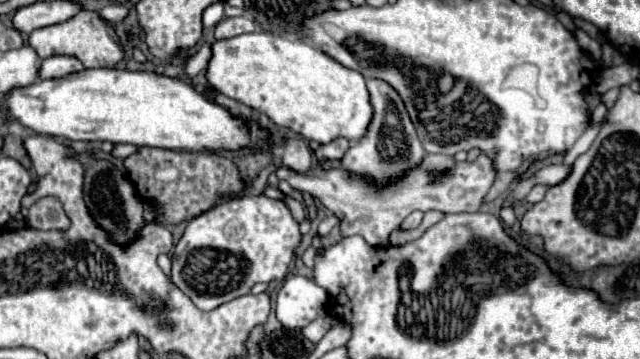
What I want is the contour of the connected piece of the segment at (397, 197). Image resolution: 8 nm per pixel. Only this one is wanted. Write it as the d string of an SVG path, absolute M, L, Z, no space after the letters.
M427 155L421 167L409 171L395 185L383 189L375 189L365 177L349 179L347 171L343 169L313 167L305 175L297 175L289 169L277 169L276 175L279 179L285 179L293 189L311 193L329 211L333 211L339 217L341 237L361 235L367 245L377 245L377 233L391 233L411 211L417 209L439 209L443 213L475 213L481 209L483 199L495 181L491 159L485 155L479 155L475 163L455 163L453 157Z

